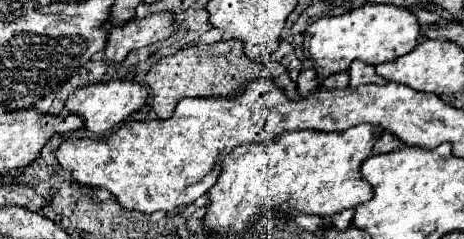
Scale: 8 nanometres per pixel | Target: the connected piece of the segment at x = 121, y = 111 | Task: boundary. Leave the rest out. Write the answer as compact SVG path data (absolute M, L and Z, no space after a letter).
M113 78L109 82L97 82L97 84L91 84L91 86L75 90L67 98L65 108L69 112L73 112L73 114L79 114L83 118L87 130L91 130L91 132L105 132L105 130L115 128L119 122L127 120L135 110L143 108L145 102L147 102L147 88L145 86L129 82L129 80Z

